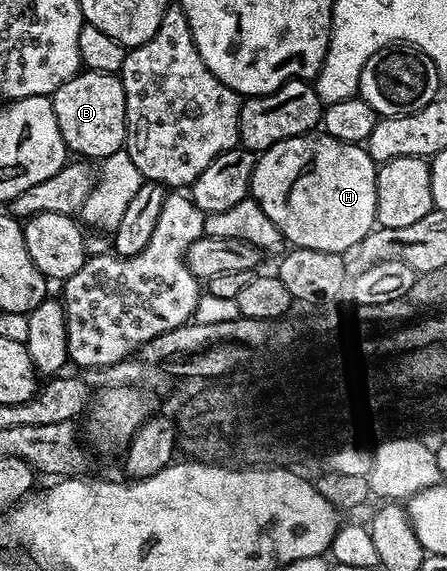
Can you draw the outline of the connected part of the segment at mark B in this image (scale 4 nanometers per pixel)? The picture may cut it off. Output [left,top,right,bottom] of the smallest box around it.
[52,69,126,160]

